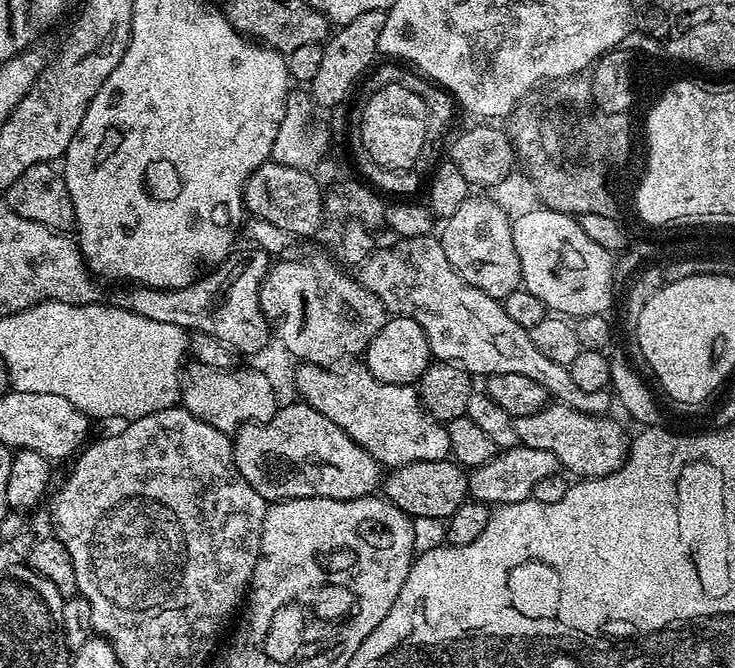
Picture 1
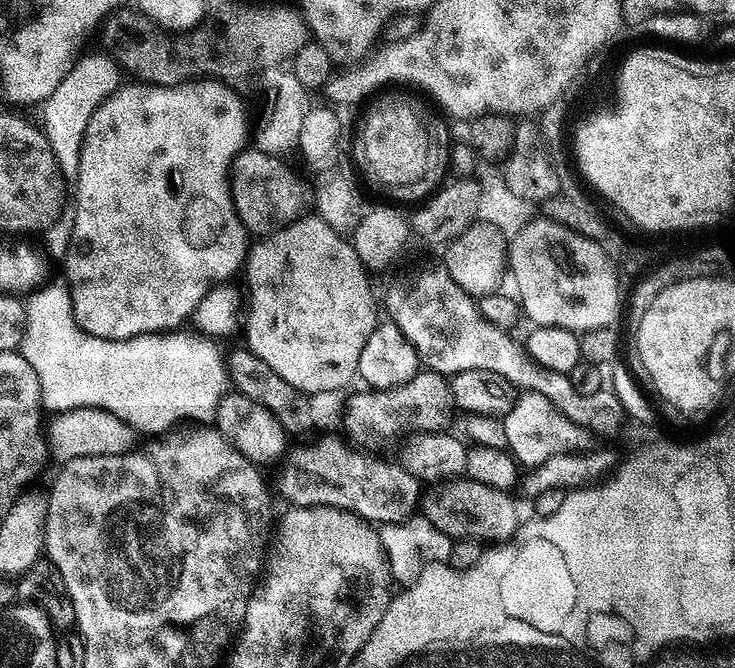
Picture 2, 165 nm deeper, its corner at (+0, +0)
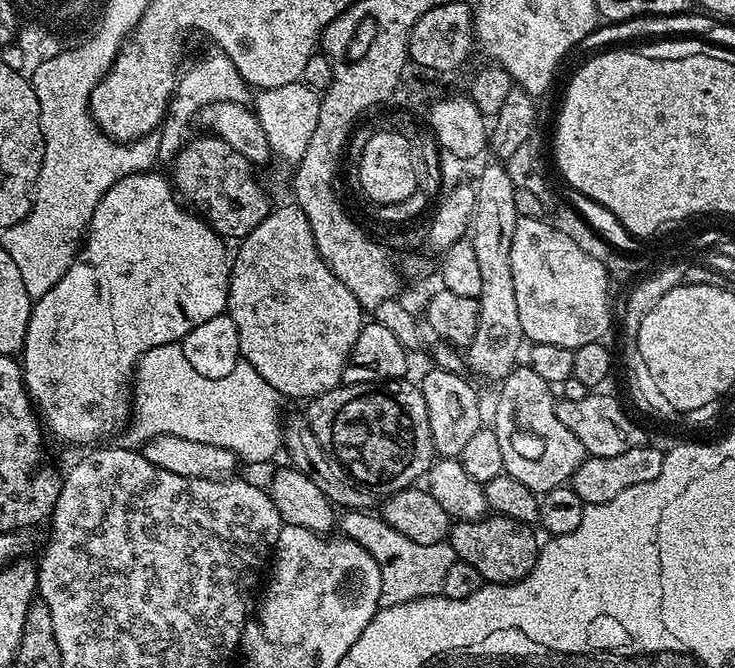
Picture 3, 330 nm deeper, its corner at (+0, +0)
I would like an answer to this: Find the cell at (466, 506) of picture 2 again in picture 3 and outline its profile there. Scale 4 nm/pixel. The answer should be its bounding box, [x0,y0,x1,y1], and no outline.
[446,514,538,584]

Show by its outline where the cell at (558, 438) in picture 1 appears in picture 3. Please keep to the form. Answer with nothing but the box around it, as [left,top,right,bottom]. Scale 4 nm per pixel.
[494,366,586,494]

